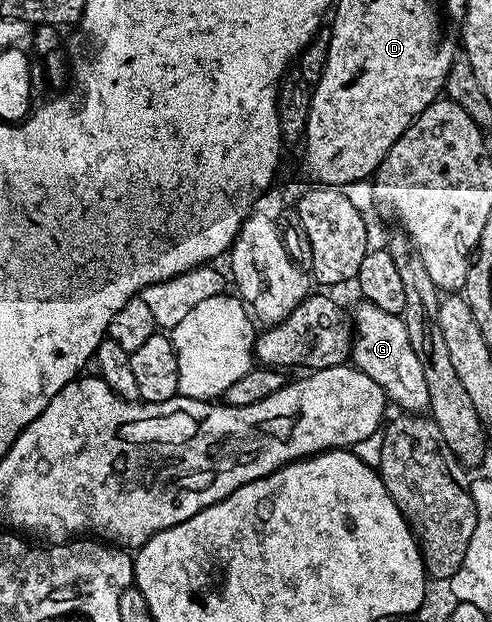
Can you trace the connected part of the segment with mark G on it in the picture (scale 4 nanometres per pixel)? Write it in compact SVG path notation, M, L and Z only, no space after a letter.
M363 302L353 312L353 343L350 359L354 367L360 368L387 395L388 401L407 414L423 414L428 411L431 399L425 386L425 373L421 371L421 362L409 346L409 334L405 331L402 316L385 314L377 306Z

